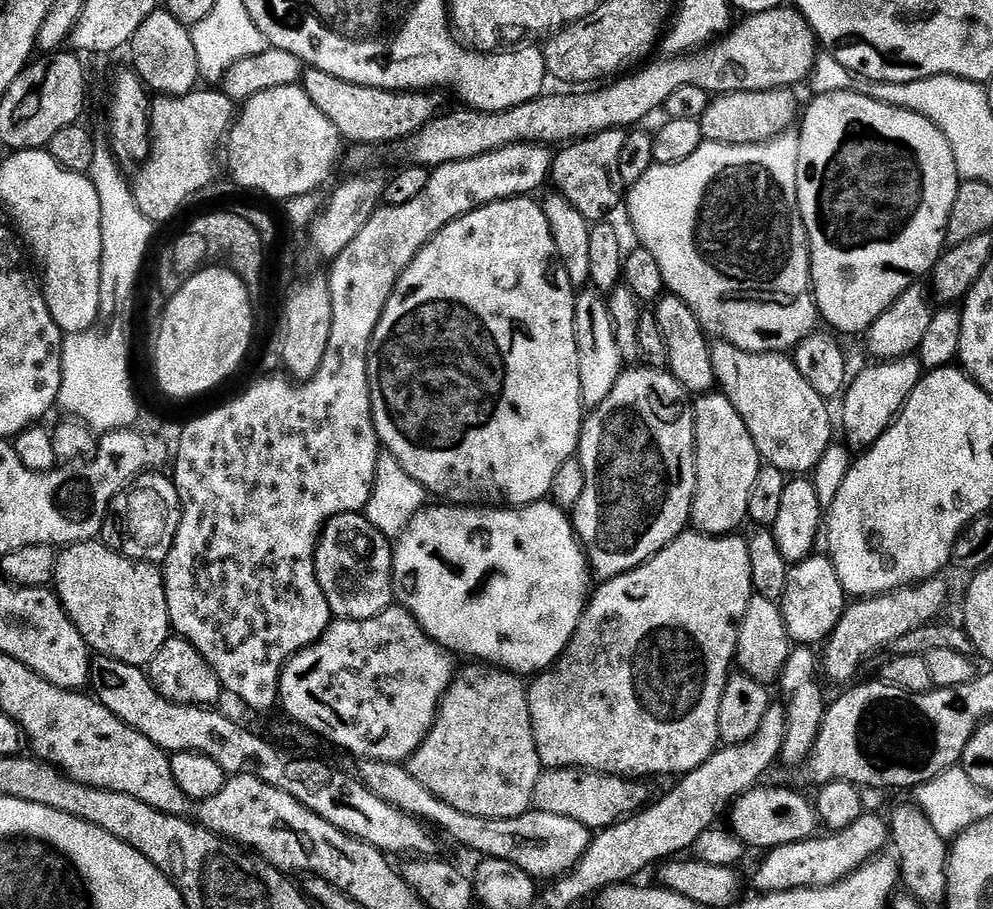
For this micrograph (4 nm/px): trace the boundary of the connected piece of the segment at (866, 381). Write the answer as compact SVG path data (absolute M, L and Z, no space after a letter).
M915 355L901 356L899 360L876 362L873 368L864 368L851 377L843 393L844 409L838 412L838 424L844 427L843 443L853 453L863 454L882 438L882 434L896 421L910 394L920 385L922 366Z

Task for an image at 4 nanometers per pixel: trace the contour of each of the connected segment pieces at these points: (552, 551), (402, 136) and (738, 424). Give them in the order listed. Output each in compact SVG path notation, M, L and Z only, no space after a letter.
M436 502L433 505L433 508L431 506L421 508L420 513L410 522L410 526L406 526L406 530L395 541L392 554L392 586L399 607L407 608L429 638L457 657L472 656L468 658L513 674L525 674L524 672L539 674L551 668L567 650L590 599L590 587L588 588L590 565L584 555L584 549L580 547L580 541L576 538L576 529L572 527L569 513L551 502L527 504L524 508L453 506L447 502Z
M305 67L302 72L302 86L306 94L310 94L310 102L334 122L341 137L353 145L367 144L381 146L403 142L416 132L421 132L434 118L432 104L424 94L412 92L391 92L381 88L362 86L354 82L346 82L342 78L334 78L334 74L326 74L326 70Z
M704 394L695 401L696 417L696 496L692 499L691 527L696 532L719 538L737 531L740 523L748 520L748 507L755 482L760 474L762 461L754 446L754 438L750 438L750 430L746 430L746 422L738 410L734 410L731 402L722 394Z

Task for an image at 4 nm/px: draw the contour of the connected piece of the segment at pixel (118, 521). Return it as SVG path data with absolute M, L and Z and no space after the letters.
M145 471L143 476L130 485L122 494L118 494L112 503L112 509L108 512L108 521L104 523L102 533L103 543L109 548L120 552L126 558L138 560L141 564L163 565L168 559L170 550L176 541L178 526L184 517L184 507L180 501L180 495L176 489L176 481L171 475L163 476L160 472Z

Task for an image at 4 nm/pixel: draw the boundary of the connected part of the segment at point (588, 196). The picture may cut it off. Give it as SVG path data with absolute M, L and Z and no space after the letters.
M611 128L609 132L597 132L595 136L561 147L555 153L550 173L551 187L556 187L553 189L589 222L603 221L619 204L621 207L626 192L620 173L624 137L621 129Z

